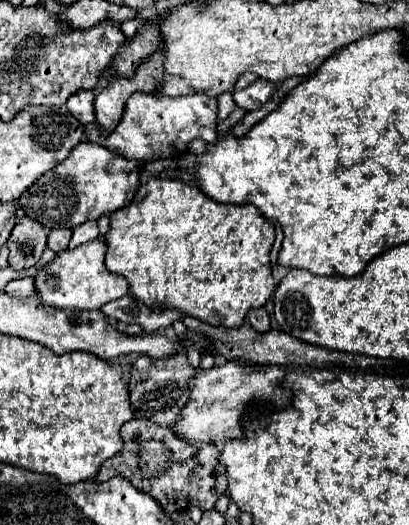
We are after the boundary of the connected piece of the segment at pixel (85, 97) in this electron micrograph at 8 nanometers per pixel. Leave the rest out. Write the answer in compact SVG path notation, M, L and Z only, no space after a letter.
M76 92L74 96L70 96L70 100L66 102L68 110L84 124L94 124L96 116L94 116L94 92Z

